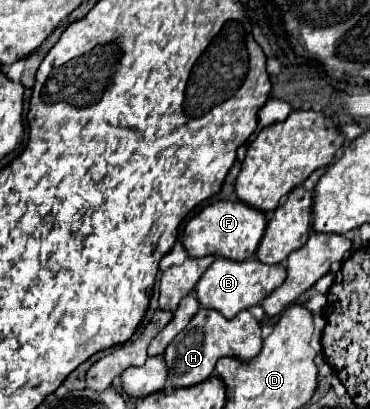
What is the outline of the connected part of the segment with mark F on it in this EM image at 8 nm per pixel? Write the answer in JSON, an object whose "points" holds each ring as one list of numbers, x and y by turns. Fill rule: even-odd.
{"points":[[214,202,202,208,184,228,182,246,190,258,222,256,236,262,244,262,256,254,256,248,266,230,264,212,246,206,244,202]]}

